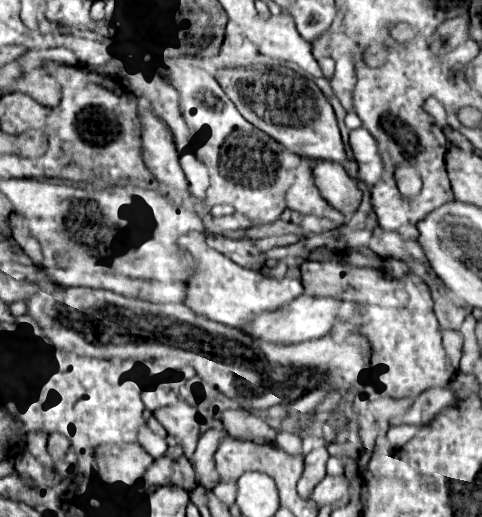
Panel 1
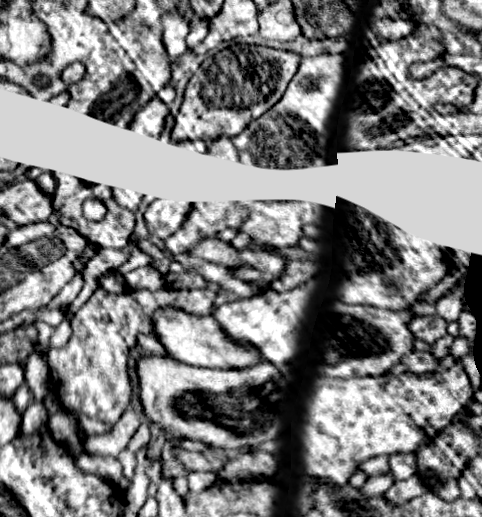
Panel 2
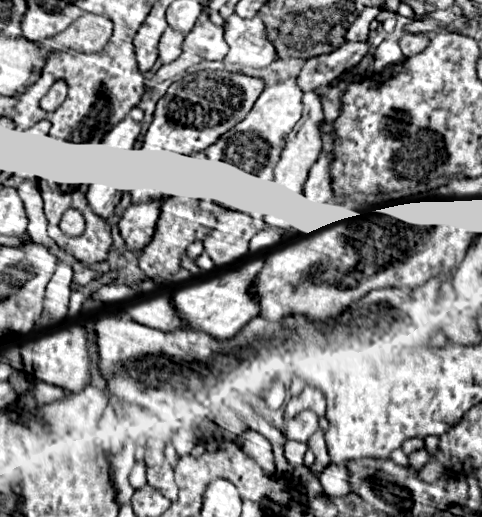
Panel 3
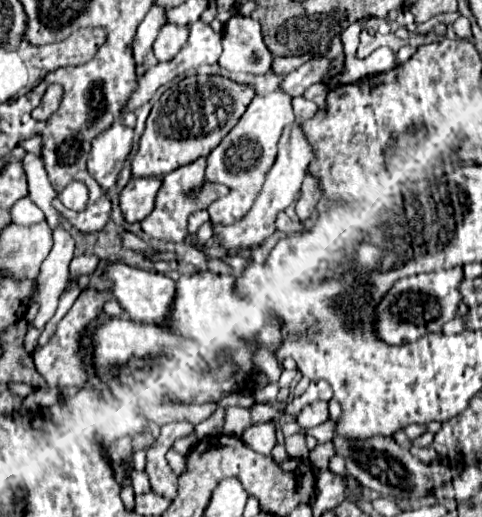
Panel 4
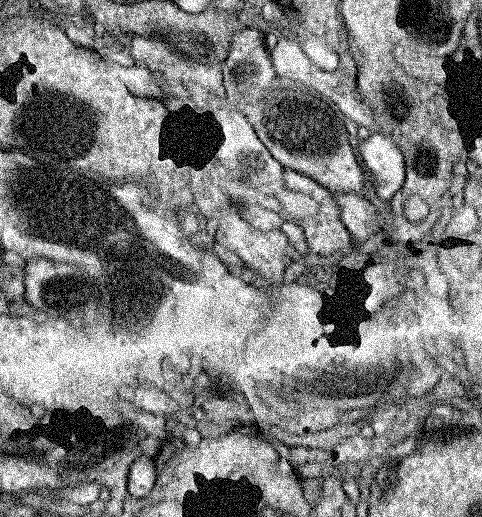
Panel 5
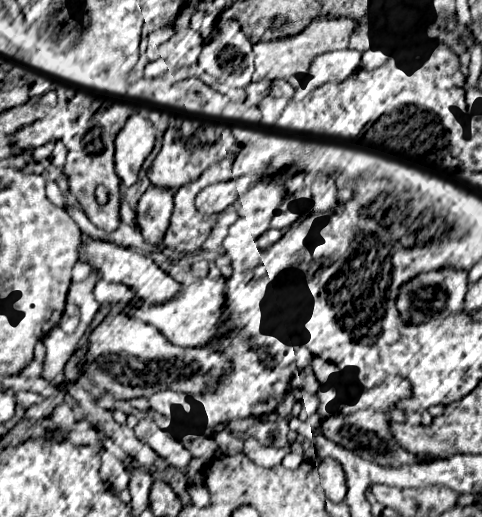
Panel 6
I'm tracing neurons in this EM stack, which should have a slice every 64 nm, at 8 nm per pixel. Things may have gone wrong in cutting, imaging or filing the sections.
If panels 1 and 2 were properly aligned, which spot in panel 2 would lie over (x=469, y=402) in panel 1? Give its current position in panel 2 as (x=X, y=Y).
(x=34, y=427)

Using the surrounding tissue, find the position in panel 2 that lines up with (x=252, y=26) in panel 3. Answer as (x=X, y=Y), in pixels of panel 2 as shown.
(x=279, y=5)

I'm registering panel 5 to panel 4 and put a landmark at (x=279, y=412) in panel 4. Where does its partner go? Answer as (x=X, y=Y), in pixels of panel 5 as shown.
(x=192, y=400)

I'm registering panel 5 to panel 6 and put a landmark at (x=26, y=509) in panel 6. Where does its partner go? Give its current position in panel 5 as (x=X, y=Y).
(x=473, y=516)

